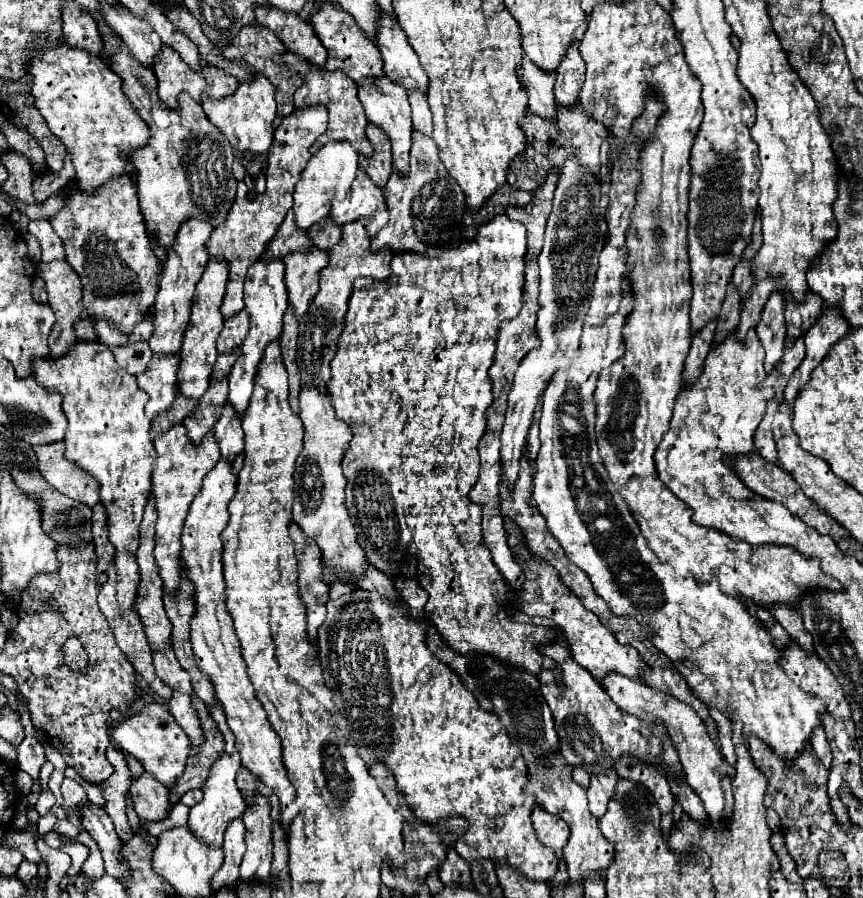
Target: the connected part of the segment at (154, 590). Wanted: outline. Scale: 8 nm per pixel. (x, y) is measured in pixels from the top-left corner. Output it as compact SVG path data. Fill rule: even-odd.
M153 496L149 498L147 506L145 506L145 514L143 514L143 522L141 522L141 540L139 540L139 550L137 550L137 564L139 564L139 574L141 574L141 582L139 582L139 588L137 588L137 600L135 600L135 606L137 606L137 612L141 616L141 622L145 624L145 634L147 634L147 640L151 644L151 648L163 648L169 638L171 638L171 622L165 614L165 606L163 606L163 580L159 576L159 566L155 562L155 556L153 556L153 548L155 548L155 520L157 520L157 512L155 512L155 502L153 502Z

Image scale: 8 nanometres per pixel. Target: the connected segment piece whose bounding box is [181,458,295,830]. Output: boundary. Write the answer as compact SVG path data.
M221 458L217 466L205 476L201 490L193 498L189 506L189 514L185 518L183 526L183 550L181 556L187 564L189 580L195 584L195 606L197 612L191 620L191 644L195 652L195 660L199 668L207 676L211 676L211 682L215 686L215 696L223 704L227 726L237 738L237 750L241 754L241 764L249 768L259 780L263 780L281 800L281 816L283 816L283 828L287 830L287 824L291 822L291 804L295 800L295 790L291 788L291 782L287 780L287 772L283 768L281 748L279 748L279 736L275 736L275 730L271 728L263 704L255 696L255 688L247 676L247 664L241 656L239 638L235 636L233 618L227 612L225 606L225 580L223 580L223 540L221 532L225 530L229 522L229 500L235 496L237 488L237 474L233 474L231 462L227 458Z

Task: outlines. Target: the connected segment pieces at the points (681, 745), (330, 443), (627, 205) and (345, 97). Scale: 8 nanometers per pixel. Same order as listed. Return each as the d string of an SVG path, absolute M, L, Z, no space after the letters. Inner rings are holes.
M609 672L605 678L603 678L603 690L609 694L609 698L625 712L633 714L633 716L639 716L641 720L655 720L655 718L661 718L667 726L667 732L677 748L677 754L679 754L679 760L681 760L681 766L683 766L683 774L685 774L685 780L687 784L697 792L697 796L703 800L705 804L705 810L707 810L707 816L713 818L713 820L719 820L719 816L723 814L723 806L725 806L725 794L723 794L723 788L721 788L721 780L723 776L733 776L733 766L729 766L719 748L715 746L715 742L709 738L709 732L703 724L703 720L697 716L697 712L673 698L671 694L667 692L659 692L651 686L647 686L645 682L641 680L631 680L627 676L621 676L617 672Z
M303 384L299 394L299 416L305 426L305 448L301 458L297 460L295 470L295 504L293 504L293 520L295 524L313 538L321 552L323 560L335 568L339 568L339 580L331 586L331 598L343 596L351 592L349 584L341 580L349 576L349 572L361 572L365 564L365 552L357 542L355 526L345 508L345 476L341 472L341 460L351 442L351 428L335 416L331 398L321 394L317 386Z
M647 96L643 114L631 126L633 140L625 144L625 148L621 150L621 160L613 162L611 190L609 190L611 200L605 212L605 218L609 224L607 244L599 254L599 268L597 268L597 278L595 278L595 286L591 292L589 312L587 312L585 326L583 326L581 348L569 368L561 368L559 372L555 372L551 384L547 386L543 394L543 414L539 420L541 452L537 458L537 472L533 478L533 500L537 502L539 512L545 516L547 528L551 530L551 534L559 540L561 548L565 550L565 556L589 576L595 592L609 604L611 612L617 616L631 616L643 628L647 628L647 638L655 644L655 648L659 648L663 654L669 656L669 660L685 676L687 684L699 694L699 698L703 698L705 702L711 702L723 714L727 714L727 708L735 710L747 734L755 734L757 738L767 742L779 756L793 760L795 756L803 752L805 740L811 738L811 730L821 724L815 696L807 694L801 688L801 684L797 684L791 676L785 674L785 670L779 666L779 648L773 644L773 638L763 630L763 626L755 620L755 616L749 614L747 606L741 600L727 596L725 592L719 592L719 590L709 590L707 584L693 584L685 576L679 576L665 562L659 562L655 552L647 546L647 540L641 536L639 526L629 506L619 496L611 480L607 478L607 470L597 450L595 398L593 398L595 384L603 368L609 368L615 360L625 356L623 326L633 306L633 296L631 296L633 286L631 286L629 268L627 268L629 254L625 248L625 232L631 224L631 214L635 208L635 194L637 194L639 176L641 176L637 162L639 162L639 154L643 146L653 138L655 124L663 116L663 112L665 112L665 104L659 102L657 98Z
M301 60L297 64L297 72L299 72L303 84L295 92L295 106L297 108L315 106L315 104L327 106L329 108L329 128L325 132L325 138L329 138L329 140L347 140L347 142L351 142L351 146L357 152L361 152L365 156L371 156L373 146L365 136L365 126L367 126L369 120L365 116L363 106L359 104L359 98L357 98L357 84L341 70L329 72L327 68L319 68L319 66L315 66L307 60Z

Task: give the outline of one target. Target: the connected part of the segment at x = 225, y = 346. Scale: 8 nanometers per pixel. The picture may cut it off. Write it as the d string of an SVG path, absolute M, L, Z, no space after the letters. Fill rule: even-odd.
M241 310L235 316L225 320L219 340L217 340L217 350L219 352L233 352L233 348L243 344L247 332L249 332L249 314L245 310Z

